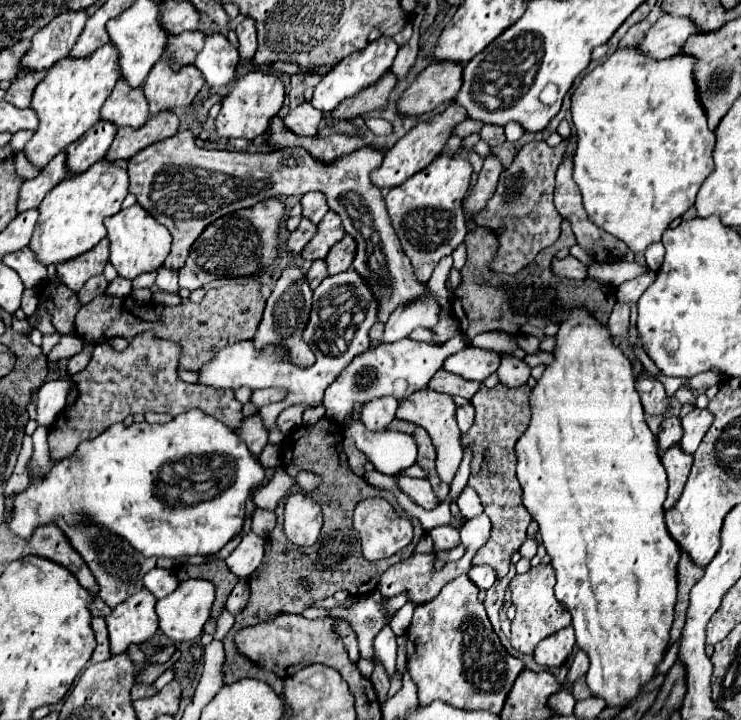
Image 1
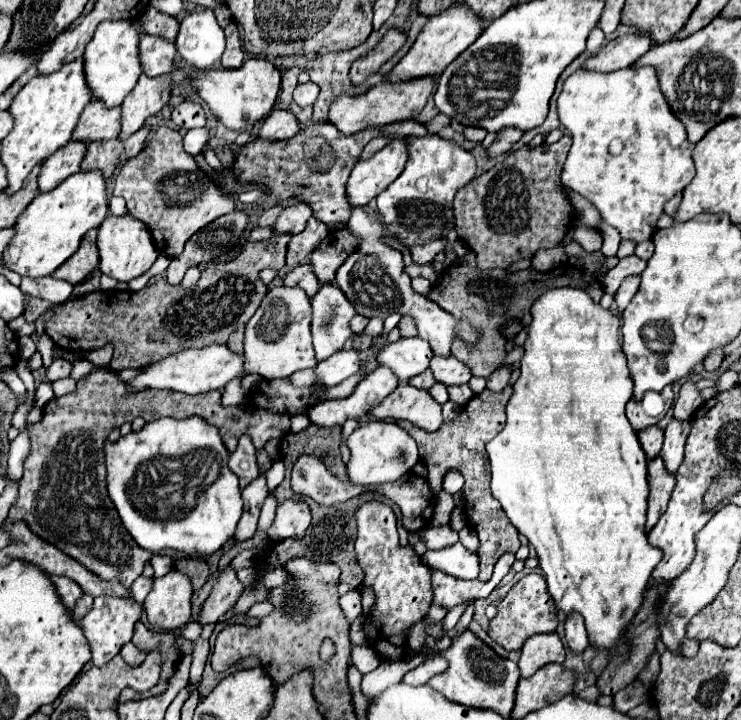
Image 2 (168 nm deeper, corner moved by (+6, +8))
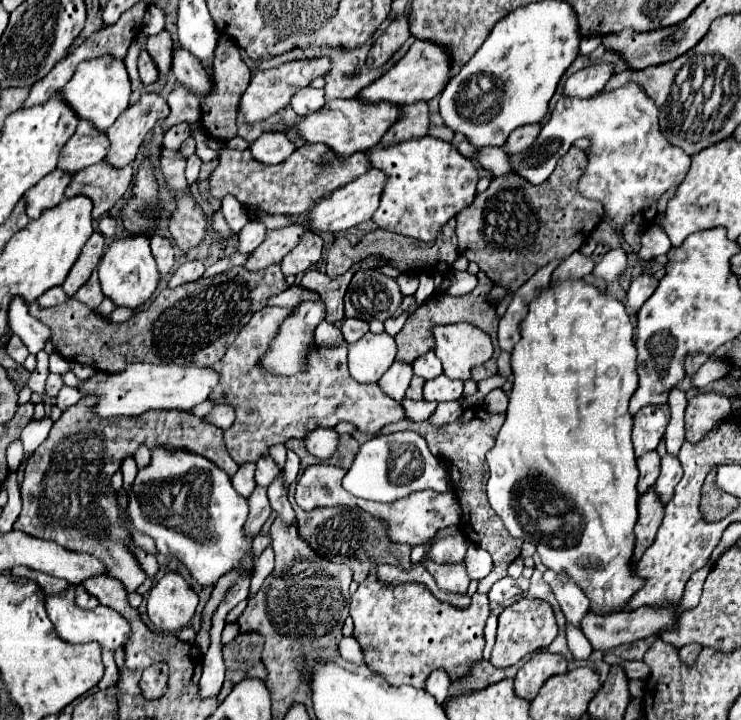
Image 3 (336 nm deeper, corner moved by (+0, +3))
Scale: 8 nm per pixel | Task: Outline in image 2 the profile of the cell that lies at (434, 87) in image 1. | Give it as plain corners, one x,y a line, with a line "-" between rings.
418,78
418,80
400,82
400,84
392,84
384,80
374,84
366,94
336,98
328,110
328,122
334,124
342,134
356,134
366,128
382,128
390,122
414,120
426,106
426,98
432,94
432,90
434,90
434,78
430,80

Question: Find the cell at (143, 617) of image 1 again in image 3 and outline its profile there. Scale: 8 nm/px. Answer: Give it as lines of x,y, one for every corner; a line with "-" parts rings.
74,587
62,595
52,595
52,597
46,597
46,611
48,611
48,617
50,621
54,623
56,627
56,633
66,639
68,643
88,643
88,641
98,641
100,647
102,647
102,659
104,659
104,675
98,683
100,689
104,687
110,687
116,683
118,679
118,667
116,667
116,661
114,661
114,653
116,649
124,649
128,639
130,639
130,623
114,609
110,607
104,607
104,605
98,605
96,609
92,611
86,611
86,609
80,609
76,607
76,603
72,601
72,593
74,593

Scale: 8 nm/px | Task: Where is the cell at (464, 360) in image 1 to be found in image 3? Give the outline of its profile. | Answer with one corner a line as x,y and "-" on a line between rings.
444,373
426,381
424,385
424,399
428,401
456,401
462,395
464,381
460,379
450,379

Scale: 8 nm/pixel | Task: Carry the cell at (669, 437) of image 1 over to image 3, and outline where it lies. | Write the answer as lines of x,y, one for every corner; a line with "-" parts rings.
648,451
638,459
638,469
640,469
640,479
638,479
638,491
646,493
646,489
650,489
658,475
660,475
660,455
658,451

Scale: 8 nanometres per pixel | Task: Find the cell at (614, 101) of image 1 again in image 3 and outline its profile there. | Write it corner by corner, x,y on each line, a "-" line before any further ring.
626,83
624,87
588,99
562,97
530,149
510,155
512,171
534,185
540,185
544,181
544,175
540,175
544,173
544,167
540,165
546,165
546,159
540,159
542,153
546,155
548,149
564,153
580,137
590,141
590,151
586,173
578,181
578,191
586,199
600,201
604,213
618,227
624,227
626,223
646,227
652,223
658,199
670,187
678,187
690,169
690,155
668,143
660,131
658,107
654,101
640,85

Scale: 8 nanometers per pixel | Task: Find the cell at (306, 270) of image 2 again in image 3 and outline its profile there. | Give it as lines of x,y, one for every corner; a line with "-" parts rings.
292,285
288,287
286,291
278,293
274,299
268,301
268,305
278,305
278,307
294,307
298,301
302,299
310,299
310,301
320,301
320,295
318,293
312,293
310,289
306,287
300,287
300,285

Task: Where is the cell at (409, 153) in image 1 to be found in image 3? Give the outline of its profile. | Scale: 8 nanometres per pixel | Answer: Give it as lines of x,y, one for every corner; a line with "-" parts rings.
370,169
366,175
354,179
352,183
336,189
330,197
324,197
310,213
308,213
308,219
310,219
310,225
316,233
324,233
324,231
330,231
330,233
342,233
354,225
360,225
364,221
368,221
374,211
378,209
380,205
380,197
382,197
382,191
384,191
384,185
386,185
386,173
382,169

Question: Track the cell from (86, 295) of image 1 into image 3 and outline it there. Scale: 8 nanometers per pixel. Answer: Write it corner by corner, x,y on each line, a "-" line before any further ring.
41,350
36,355
37,365
35,370
31,373
28,380
28,387
32,392
36,392
40,395
45,393
45,384
49,375
49,354
44,350

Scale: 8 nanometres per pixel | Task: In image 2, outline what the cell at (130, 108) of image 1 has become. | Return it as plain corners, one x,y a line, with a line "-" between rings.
92,102
80,114
78,126
72,132
76,142
96,142
116,138
120,132
120,108
104,108
100,102

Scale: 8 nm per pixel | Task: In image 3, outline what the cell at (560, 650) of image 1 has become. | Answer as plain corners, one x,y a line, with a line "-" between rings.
546,649
536,651
518,671
516,679
514,679
514,689
516,695
524,697
524,699
534,699
542,687
542,683
558,673
566,673
566,659
558,653
550,653

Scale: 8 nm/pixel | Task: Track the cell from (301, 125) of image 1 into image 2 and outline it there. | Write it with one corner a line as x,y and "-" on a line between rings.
274,110
264,122
258,132
258,138
274,142
274,140
288,140
300,130
298,120
284,110

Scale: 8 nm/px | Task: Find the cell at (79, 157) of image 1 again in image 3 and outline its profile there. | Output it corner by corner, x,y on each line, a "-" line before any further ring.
54,169
42,181
38,181
30,191
26,191
26,213
30,219
40,217
40,211
58,205
64,199
64,191
70,185
72,173
62,173

